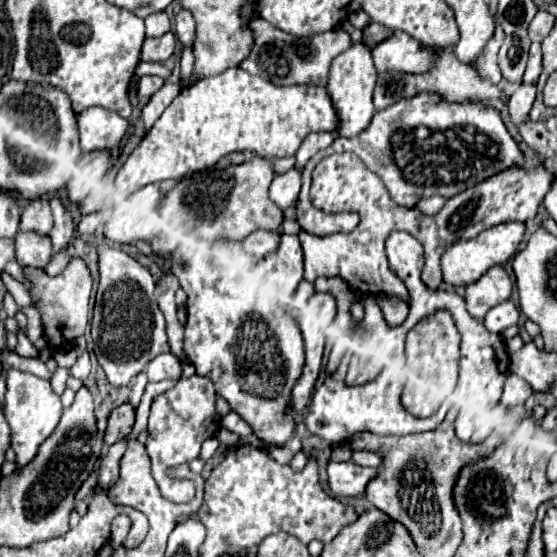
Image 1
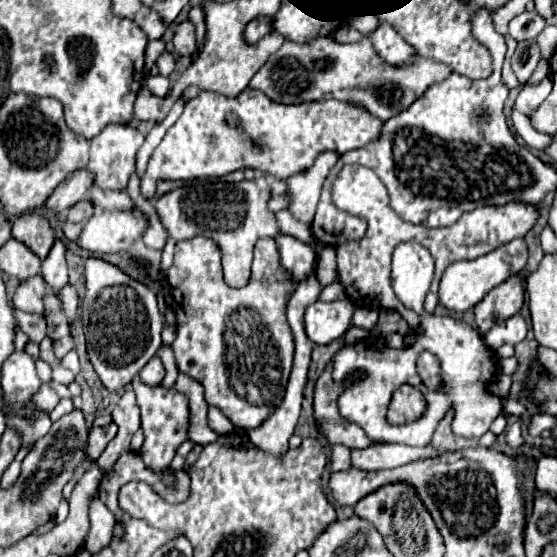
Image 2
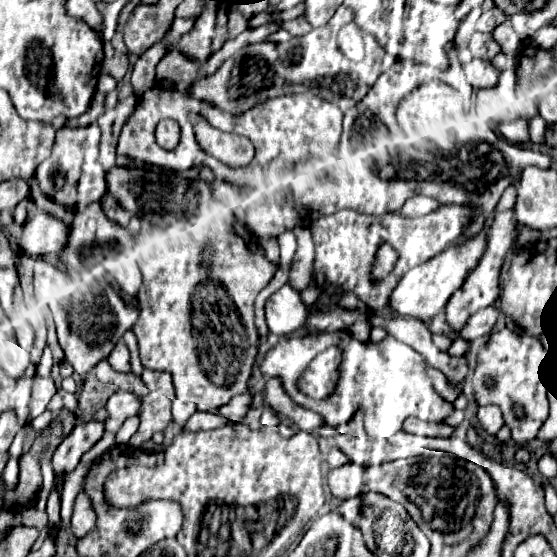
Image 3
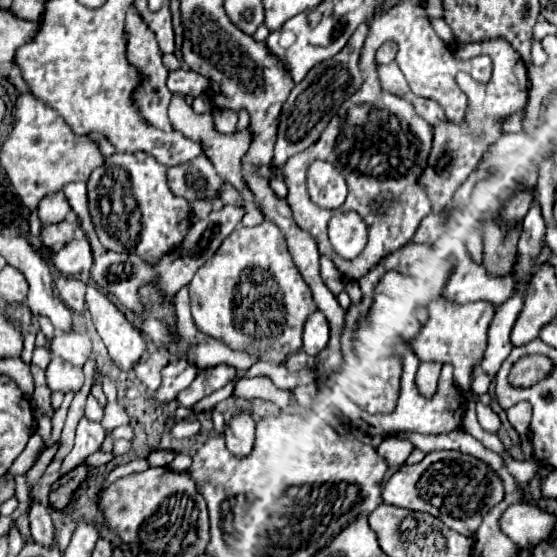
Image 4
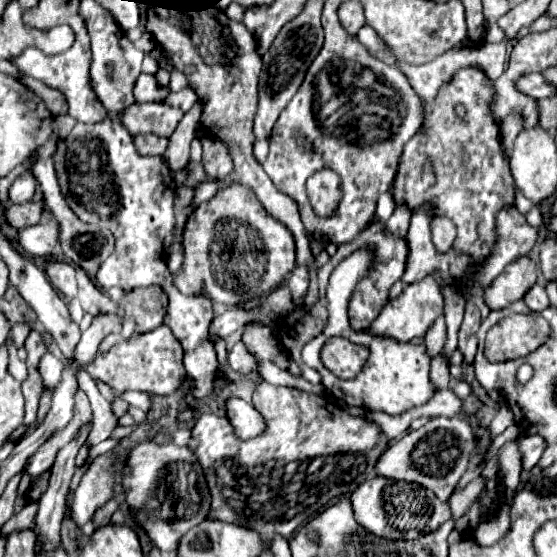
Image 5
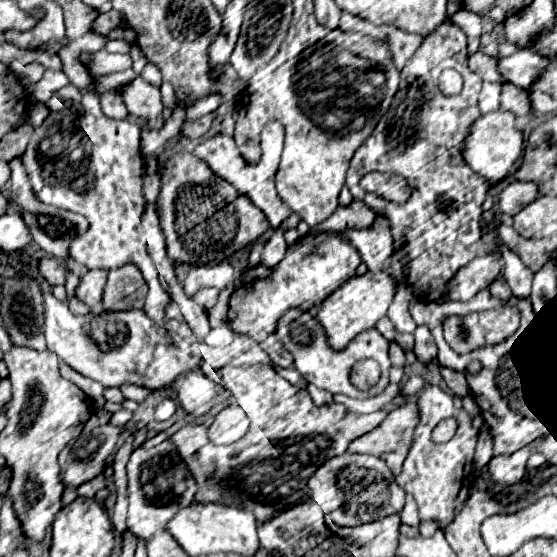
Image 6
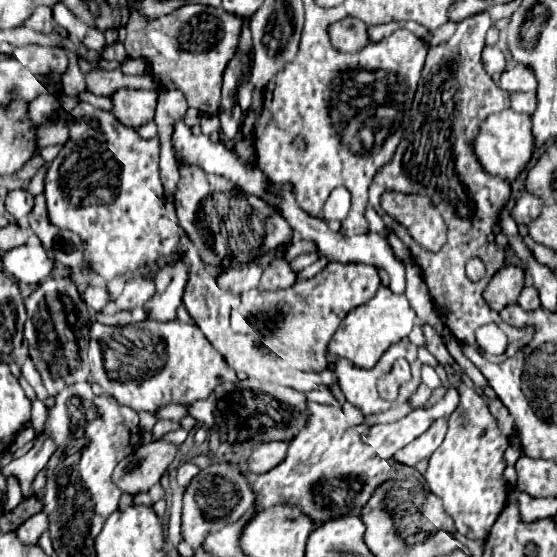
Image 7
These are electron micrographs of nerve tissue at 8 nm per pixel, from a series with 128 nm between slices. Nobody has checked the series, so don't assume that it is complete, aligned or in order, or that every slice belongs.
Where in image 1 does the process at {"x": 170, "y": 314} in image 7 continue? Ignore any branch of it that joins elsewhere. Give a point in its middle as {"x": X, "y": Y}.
{"x": 182, "y": 419}

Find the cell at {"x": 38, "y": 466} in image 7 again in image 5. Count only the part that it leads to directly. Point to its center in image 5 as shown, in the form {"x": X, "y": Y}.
{"x": 0, "y": 516}

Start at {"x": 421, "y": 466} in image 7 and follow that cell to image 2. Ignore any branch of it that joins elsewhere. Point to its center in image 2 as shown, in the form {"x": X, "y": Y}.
{"x": 475, "y": 496}

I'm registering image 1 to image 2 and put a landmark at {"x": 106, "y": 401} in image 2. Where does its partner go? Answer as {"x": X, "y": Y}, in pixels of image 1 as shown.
{"x": 115, "y": 398}

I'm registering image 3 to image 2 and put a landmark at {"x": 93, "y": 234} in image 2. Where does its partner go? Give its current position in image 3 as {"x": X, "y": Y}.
{"x": 47, "y": 227}

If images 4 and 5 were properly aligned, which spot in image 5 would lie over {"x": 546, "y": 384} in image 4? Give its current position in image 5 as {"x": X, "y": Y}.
{"x": 524, "y": 347}

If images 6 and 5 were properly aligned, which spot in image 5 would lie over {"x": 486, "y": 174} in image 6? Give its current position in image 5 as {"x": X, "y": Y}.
{"x": 518, "y": 188}

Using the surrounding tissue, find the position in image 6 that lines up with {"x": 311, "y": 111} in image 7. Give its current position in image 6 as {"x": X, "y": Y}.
{"x": 291, "y": 98}

